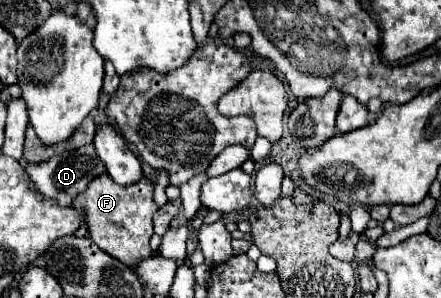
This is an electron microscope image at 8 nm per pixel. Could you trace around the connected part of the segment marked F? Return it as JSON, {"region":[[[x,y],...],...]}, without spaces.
{"region":[[[103,174],[91,182],[89,190],[75,198],[75,208],[85,214],[89,238],[125,266],[135,268],[141,260],[153,254],[149,246],[153,236],[151,220],[159,206],[153,200],[153,182],[149,178],[143,178],[143,182],[131,186],[119,186],[109,174]]]}

